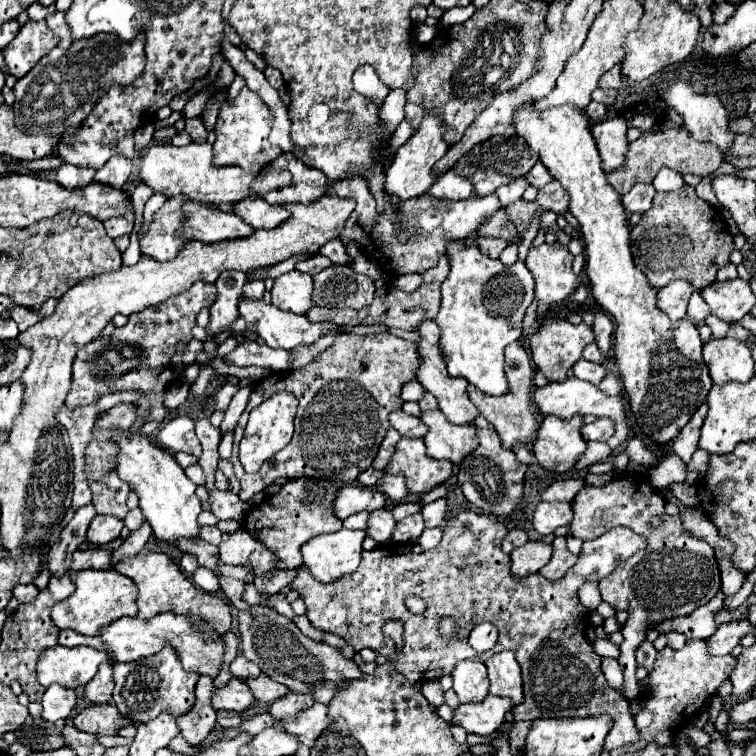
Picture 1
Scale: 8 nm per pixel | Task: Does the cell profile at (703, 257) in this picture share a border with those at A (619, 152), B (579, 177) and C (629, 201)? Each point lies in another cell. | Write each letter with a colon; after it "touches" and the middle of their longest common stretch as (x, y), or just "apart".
A: apart
B: touches (636, 265)
C: touches (652, 204)

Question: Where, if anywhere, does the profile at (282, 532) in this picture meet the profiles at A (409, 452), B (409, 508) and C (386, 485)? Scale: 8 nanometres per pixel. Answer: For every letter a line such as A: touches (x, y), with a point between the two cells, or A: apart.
A: apart
B: apart
C: apart

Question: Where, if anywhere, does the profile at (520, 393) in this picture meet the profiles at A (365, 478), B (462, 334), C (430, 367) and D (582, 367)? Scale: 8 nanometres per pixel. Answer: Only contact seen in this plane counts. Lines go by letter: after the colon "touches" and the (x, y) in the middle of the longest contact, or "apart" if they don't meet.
A: apart
B: touches (504, 372)
C: touches (471, 401)
D: apart

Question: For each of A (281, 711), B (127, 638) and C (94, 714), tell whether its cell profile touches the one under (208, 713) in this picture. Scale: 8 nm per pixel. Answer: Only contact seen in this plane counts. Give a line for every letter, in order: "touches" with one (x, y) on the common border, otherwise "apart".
A: apart
B: touches (207, 675)
C: apart

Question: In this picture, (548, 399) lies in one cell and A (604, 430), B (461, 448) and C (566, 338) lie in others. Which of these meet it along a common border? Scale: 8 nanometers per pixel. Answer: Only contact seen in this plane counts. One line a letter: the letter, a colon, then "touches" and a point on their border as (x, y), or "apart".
A: touches (614, 424)
B: apart
C: touches (557, 381)

